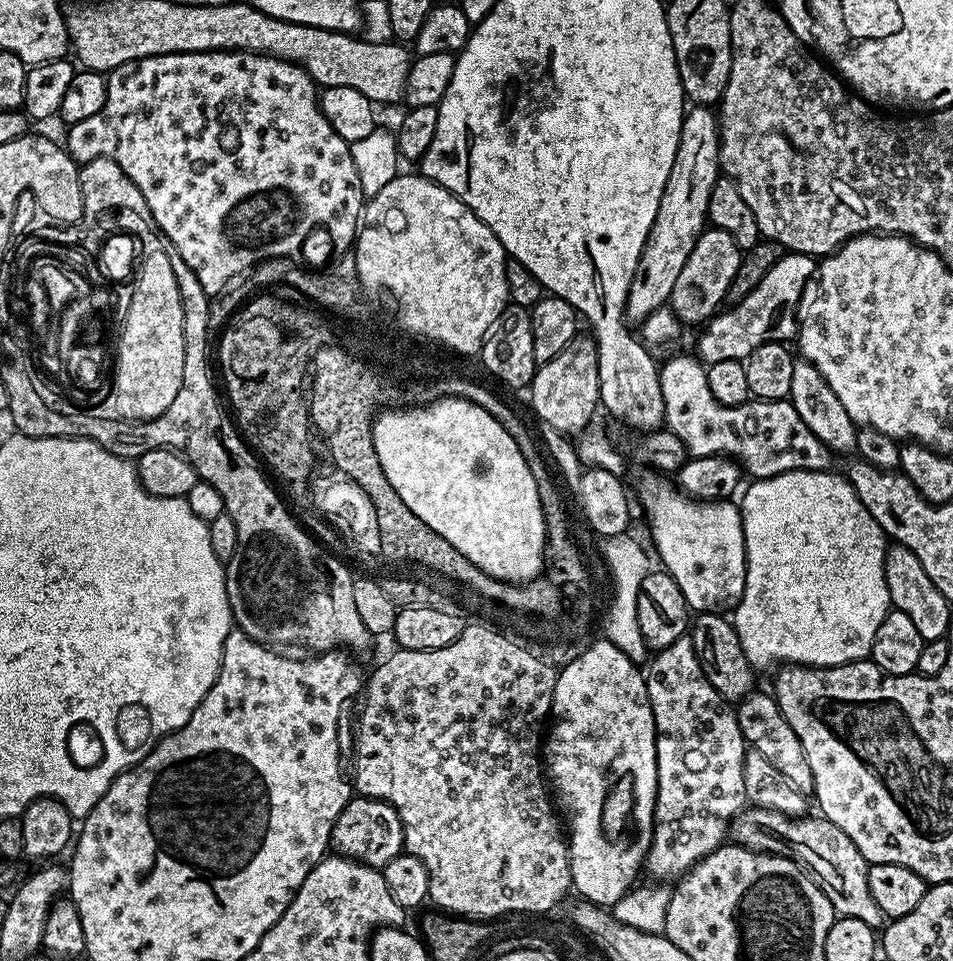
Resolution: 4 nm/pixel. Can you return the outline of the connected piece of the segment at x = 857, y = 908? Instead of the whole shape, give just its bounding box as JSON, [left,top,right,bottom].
[730,806,886,929]

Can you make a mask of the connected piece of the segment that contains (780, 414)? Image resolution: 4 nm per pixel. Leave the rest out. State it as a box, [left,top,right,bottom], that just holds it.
[659,355,834,480]

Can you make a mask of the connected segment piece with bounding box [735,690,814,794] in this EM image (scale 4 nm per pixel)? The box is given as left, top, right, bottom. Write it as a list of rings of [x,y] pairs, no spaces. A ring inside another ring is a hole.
[[[754,690],[735,705],[735,710],[745,745],[751,751],[762,754],[762,758],[767,758],[789,780],[794,790],[805,794],[811,793],[814,786],[814,774],[810,774],[810,762],[806,762],[802,742],[798,742],[798,734],[790,730],[790,722],[786,722],[775,695],[768,693],[767,696],[760,690]]]

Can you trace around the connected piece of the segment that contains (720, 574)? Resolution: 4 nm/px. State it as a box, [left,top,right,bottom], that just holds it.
[644,478,746,614]

